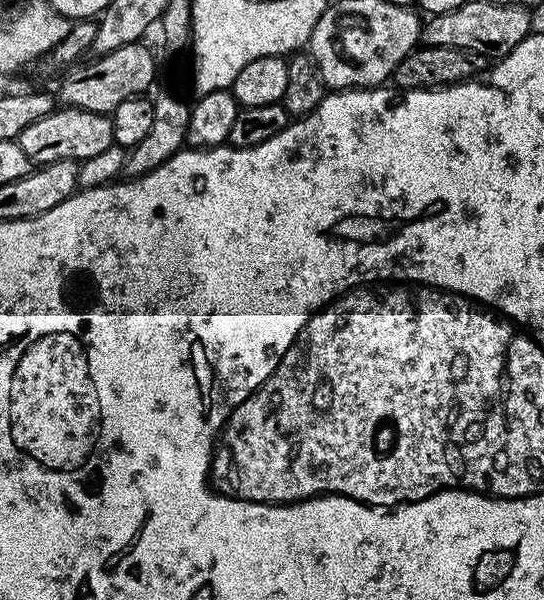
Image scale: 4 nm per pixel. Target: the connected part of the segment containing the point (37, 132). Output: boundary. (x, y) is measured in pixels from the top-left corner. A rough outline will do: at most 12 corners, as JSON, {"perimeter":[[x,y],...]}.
{"perimeter":[[57,106],[16,142],[34,166],[114,147],[103,112]]}

